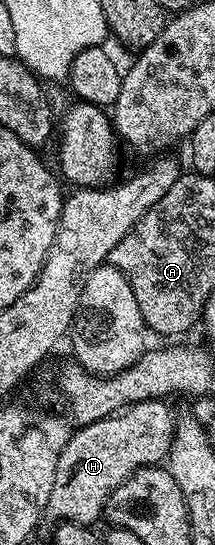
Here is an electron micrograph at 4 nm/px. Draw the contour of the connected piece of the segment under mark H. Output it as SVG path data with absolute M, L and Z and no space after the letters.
M152 398L134 406L126 406L115 414L108 414L103 420L95 420L74 429L55 467L55 484L51 484L48 517L92 527L93 521L104 515L111 492L115 492L123 480L144 466L164 463L169 456L175 425L175 413L167 403Z

